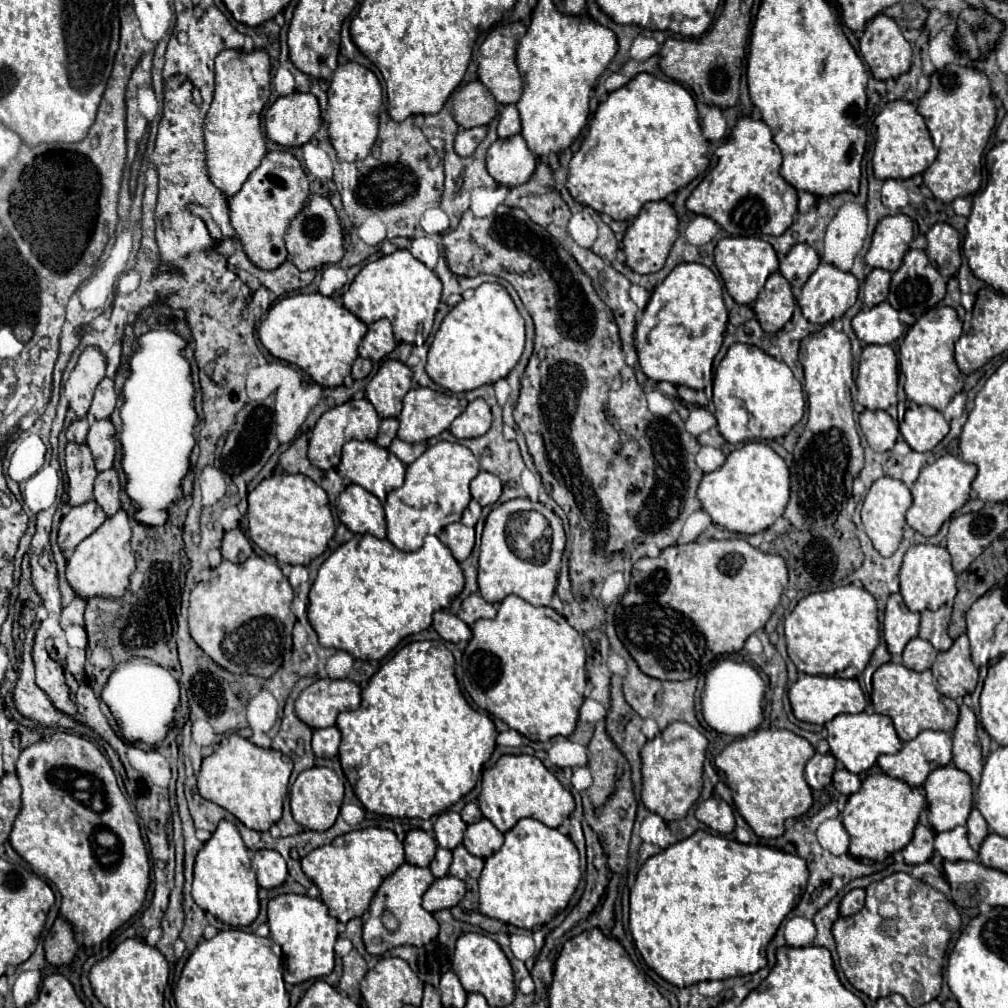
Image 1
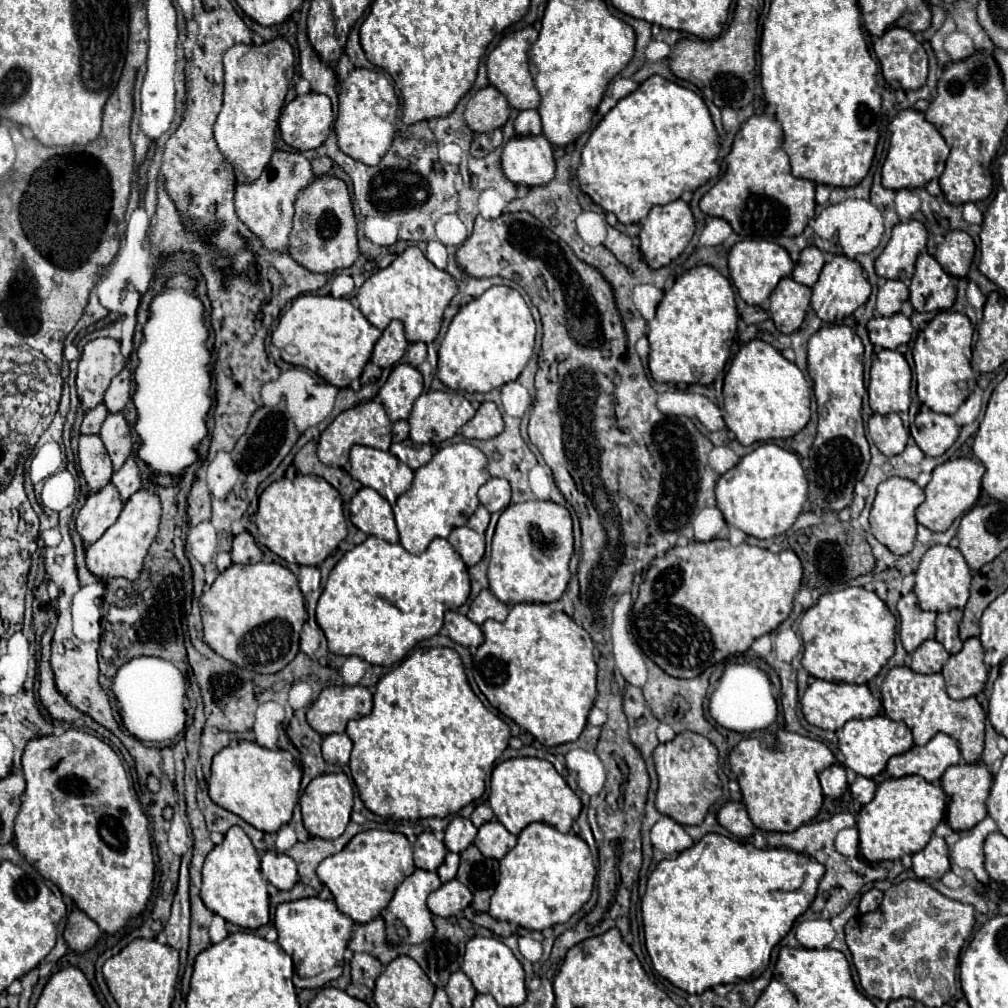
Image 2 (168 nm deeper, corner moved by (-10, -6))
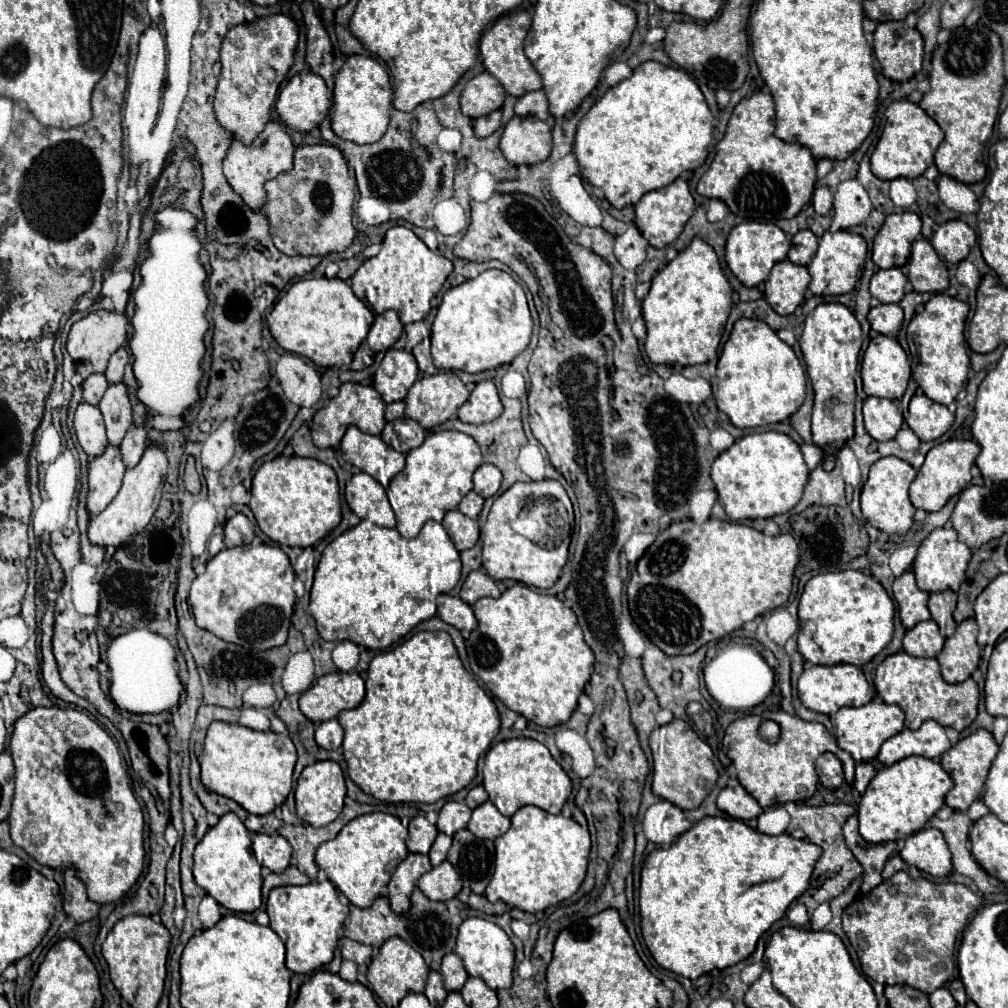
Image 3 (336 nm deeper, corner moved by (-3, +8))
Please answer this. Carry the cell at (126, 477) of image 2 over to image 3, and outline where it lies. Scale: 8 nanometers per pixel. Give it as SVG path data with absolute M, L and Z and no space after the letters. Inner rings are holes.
M131 426L119 448L121 448L121 454L123 454L125 466L133 468L141 460L143 452L147 448L147 430L143 426Z

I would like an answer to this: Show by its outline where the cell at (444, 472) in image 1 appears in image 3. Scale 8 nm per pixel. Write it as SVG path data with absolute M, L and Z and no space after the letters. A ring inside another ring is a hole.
M459 430L431 432L419 448L413 448L413 450L407 454L407 466L391 480L386 489L388 500L391 502L391 508L395 510L395 516L397 516L397 530L399 530L399 534L401 534L403 538L415 538L427 520L441 522L443 516L445 516L449 510L455 510L455 508L459 506L461 498L463 498L469 490L473 490L471 476L473 476L473 472L475 472L481 464L483 464L481 450L477 448L477 442L475 442L469 434L463 434L463 432L459 432Z

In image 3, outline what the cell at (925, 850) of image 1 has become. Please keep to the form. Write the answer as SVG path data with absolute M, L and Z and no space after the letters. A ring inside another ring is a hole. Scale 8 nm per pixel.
M923 828L911 836L907 836L899 856L909 864L937 878L945 878L951 874L951 852L943 834L937 828Z

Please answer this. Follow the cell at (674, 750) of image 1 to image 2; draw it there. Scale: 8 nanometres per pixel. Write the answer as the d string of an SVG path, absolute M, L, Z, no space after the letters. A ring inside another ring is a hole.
M682 732L674 740L656 746L654 764L658 772L658 792L656 792L658 812L670 816L682 826L702 824L708 808L722 794L722 784L716 774L718 772L716 746L696 732Z

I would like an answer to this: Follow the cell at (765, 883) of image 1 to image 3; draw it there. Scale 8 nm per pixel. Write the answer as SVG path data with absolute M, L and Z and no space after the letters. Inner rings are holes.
M709 816L699 820L669 848L653 850L647 856L647 866L641 870L641 932L649 952L659 966L689 980L713 968L723 970L745 960L755 950L761 934L807 890L821 852L823 850L809 840L797 840L789 834L767 836L735 818Z

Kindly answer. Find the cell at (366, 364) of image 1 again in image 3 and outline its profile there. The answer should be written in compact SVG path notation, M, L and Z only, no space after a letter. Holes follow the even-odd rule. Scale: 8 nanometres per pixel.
M363 342L363 344L357 348L355 356L353 356L351 370L363 370L365 366L371 366L371 364L373 364L373 358L375 358L375 354L373 354L373 352L371 352L371 348Z

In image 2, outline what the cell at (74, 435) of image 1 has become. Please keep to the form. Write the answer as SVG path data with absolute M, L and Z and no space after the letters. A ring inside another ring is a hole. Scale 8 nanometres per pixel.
M104 404L96 406L96 410L86 412L84 422L80 426L80 434L98 434L106 416L108 416L108 410L104 410Z

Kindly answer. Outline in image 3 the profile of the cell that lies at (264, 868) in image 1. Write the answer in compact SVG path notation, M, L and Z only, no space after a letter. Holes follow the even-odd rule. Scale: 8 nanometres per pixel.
M256 833L251 847L257 862L271 872L283 872L291 864L291 846L281 834Z

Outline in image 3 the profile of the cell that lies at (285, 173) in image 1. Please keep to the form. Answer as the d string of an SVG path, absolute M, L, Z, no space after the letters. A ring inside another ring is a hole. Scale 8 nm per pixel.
M269 120L263 132L251 142L251 146L245 146L241 140L233 138L231 148L223 160L223 174L231 184L231 188L245 200L245 204L249 204L253 210L261 210L265 204L265 190L263 190L265 180L271 180L277 174L293 168L293 150L295 146L285 128L279 122Z

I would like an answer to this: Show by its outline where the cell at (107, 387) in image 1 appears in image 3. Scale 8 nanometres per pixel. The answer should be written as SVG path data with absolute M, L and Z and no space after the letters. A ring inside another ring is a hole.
M119 348L111 358L109 358L109 366L105 370L105 376L111 384L117 384L123 380L123 372L125 372L125 366L129 362L129 354L125 348Z

